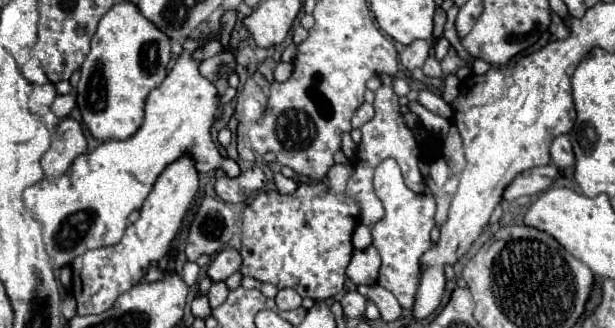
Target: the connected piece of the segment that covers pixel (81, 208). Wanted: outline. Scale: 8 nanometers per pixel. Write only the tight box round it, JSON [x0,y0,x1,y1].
[24,37,240,269]

